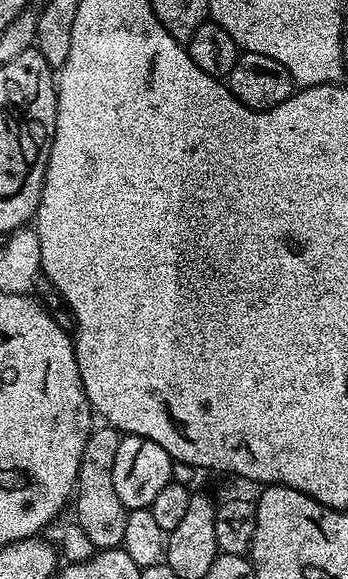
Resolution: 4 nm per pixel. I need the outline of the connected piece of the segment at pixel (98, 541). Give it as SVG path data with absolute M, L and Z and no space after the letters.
M95 426L91 430L88 441L84 445L84 453L80 457L80 469L78 470L78 481L76 494L72 499L72 508L76 514L76 521L88 541L92 541L95 549L107 547L121 547L124 541L124 521L128 509L120 501L116 493L116 484L112 482L112 465L116 465L116 449L120 432L112 426Z

